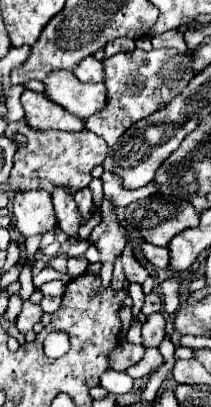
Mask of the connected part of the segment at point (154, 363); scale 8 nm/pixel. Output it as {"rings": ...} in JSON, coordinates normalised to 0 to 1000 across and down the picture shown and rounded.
{"rings":[[[701,855],[692,870],[682,870],[682,880],[673,880],[654,894],[635,894],[626,904],[607,904],[597,919],[645,934],[645,929],[673,929],[673,924],[720,919],[720,914],[749,909],[768,894],[777,894],[777,880],[758,875],[758,865],[749,865],[739,855]]]}

